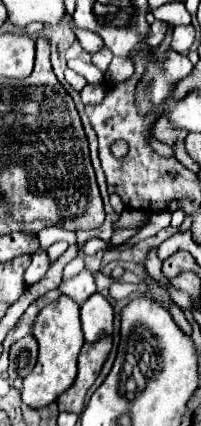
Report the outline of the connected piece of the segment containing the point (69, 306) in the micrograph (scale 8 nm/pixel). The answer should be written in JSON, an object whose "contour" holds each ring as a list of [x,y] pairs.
{"contour":[[[61,296],[59,300],[47,304],[37,314],[31,332],[39,344],[39,358],[37,358],[33,372],[23,380],[21,396],[27,406],[43,408],[43,406],[55,402],[75,382],[77,356],[85,342],[81,322],[79,322],[79,304],[73,302],[69,296]]]}

